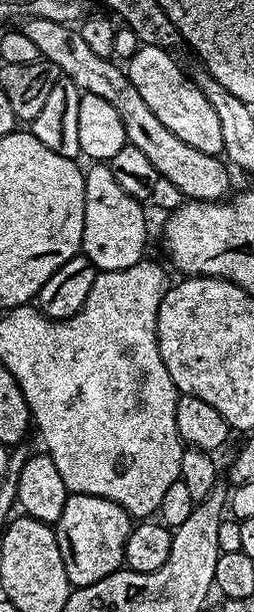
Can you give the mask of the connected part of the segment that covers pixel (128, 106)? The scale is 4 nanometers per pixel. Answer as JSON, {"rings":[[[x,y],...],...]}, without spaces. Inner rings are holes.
{"rings":[[[27,17],[24,20],[21,29],[25,37],[29,37],[33,45],[37,45],[42,58],[57,65],[62,78],[73,81],[73,85],[77,85],[82,94],[102,97],[109,101],[109,105],[113,105],[113,109],[121,113],[121,125],[125,125],[128,144],[141,149],[141,153],[149,157],[149,162],[153,164],[153,169],[157,169],[159,178],[164,184],[177,185],[177,189],[187,201],[200,199],[206,203],[218,203],[232,194],[231,175],[227,172],[228,164],[219,155],[201,153],[201,149],[185,145],[185,141],[181,141],[177,133],[165,129],[165,125],[157,121],[157,113],[153,113],[153,109],[145,105],[141,93],[137,93],[137,85],[129,81],[126,70],[118,62],[97,57],[97,53],[89,49],[78,29],[70,23],[49,21],[45,17]]]}

